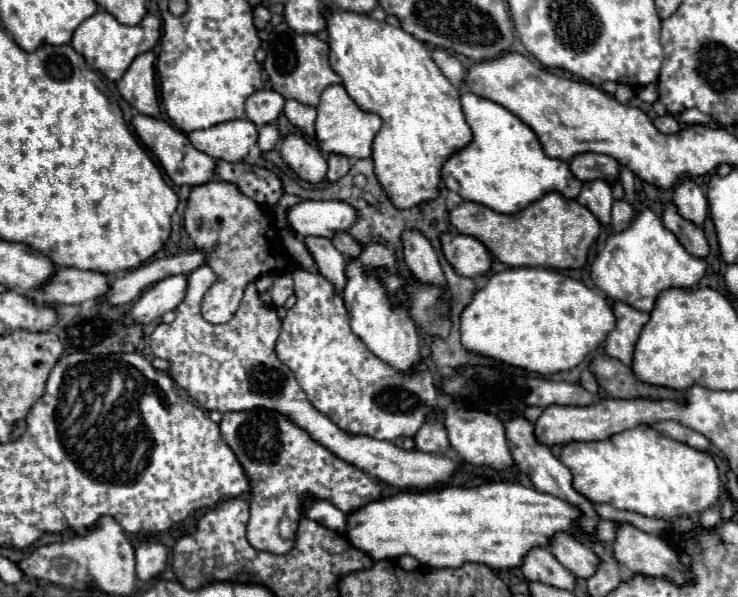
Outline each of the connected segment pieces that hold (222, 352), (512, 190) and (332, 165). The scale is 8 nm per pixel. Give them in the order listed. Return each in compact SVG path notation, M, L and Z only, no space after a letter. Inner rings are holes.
M201 265L197 267L189 277L187 277L187 293L183 297L183 301L177 305L175 309L175 321L165 325L157 325L157 329L151 333L151 349L153 349L153 355L155 357L161 357L161 359L167 359L171 363L171 369L169 369L169 375L175 379L175 383L179 387L183 387L203 409L207 411L247 411L247 409L255 409L255 407L265 407L265 409L275 409L283 415L287 415L295 425L299 425L301 429L305 429L315 441L323 443L333 455L341 457L343 461L359 467L361 471L369 473L371 477L377 477L381 479L383 483L387 485L393 485L393 487L399 487L399 489L407 489L407 491L427 491L431 487L437 487L437 485L445 485L453 479L455 473L463 471L463 463L461 461L455 461L455 459L449 459L449 457L443 457L443 455L431 455L431 453L421 453L417 449L413 451L403 451L399 449L395 443L391 441L379 441L379 439L373 439L373 437L367 437L367 435L351 435L343 429L339 429L331 419L327 419L325 415L321 415L309 401L307 401L307 395L305 391L297 385L293 373L289 371L289 367L285 367L279 359L277 359L277 353L275 353L275 343L277 343L277 337L279 337L279 329L281 329L281 321L277 319L277 311L275 309L269 309L269 307L263 307L261 299L259 299L259 293L255 289L255 283L249 283L245 287L245 295L239 303L239 309L237 313L233 315L233 319L229 323L223 323L223 325L213 325L209 321L203 319L201 315L201 301L203 301L203 295L205 291L217 281L217 275L213 273L211 267L207 265Z
M469 91L461 95L461 105L473 139L443 163L441 179L447 189L459 193L465 201L475 201L507 215L521 211L521 207L527 207L551 191L563 191L569 199L579 195L581 181L571 173L569 163L547 157L531 127L527 127L519 117L499 103Z
M331 153L327 163L329 163L327 181L337 181L337 179L341 179L343 175L347 175L347 171L349 171L349 167L351 167L351 161L349 161L345 155L337 155L337 153Z

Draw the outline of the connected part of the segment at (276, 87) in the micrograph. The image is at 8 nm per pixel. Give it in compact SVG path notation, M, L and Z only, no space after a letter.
M285 21L279 23L267 41L267 59L263 63L273 91L283 95L285 99L295 99L305 105L317 105L321 91L333 83L341 83L341 77L335 75L327 63L329 45L317 39L311 33L295 33Z

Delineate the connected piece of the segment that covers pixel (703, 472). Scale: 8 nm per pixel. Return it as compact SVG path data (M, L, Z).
M639 425L629 431L621 431L609 439L603 441L573 441L567 443L561 449L561 463L567 465L573 473L573 487L585 495L593 503L609 503L615 509L627 509L645 517L659 517L659 519L671 519L671 517L683 517L701 513L703 509L711 507L719 499L719 471L709 453L691 449L685 443L673 441L661 433L657 433L649 425Z

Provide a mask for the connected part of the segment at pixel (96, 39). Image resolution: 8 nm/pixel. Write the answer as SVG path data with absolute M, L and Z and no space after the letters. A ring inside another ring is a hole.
M97 11L95 15L91 15L89 19L85 19L77 31L73 33L71 45L77 53L81 53L87 61L89 67L93 67L95 71L103 73L107 79L117 81L121 79L121 75L127 71L129 63L133 63L133 59L145 51L151 51L161 35L161 21L157 15L147 13L141 23L137 25L123 25L119 23L111 13L107 11Z

